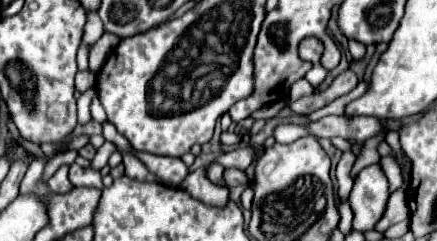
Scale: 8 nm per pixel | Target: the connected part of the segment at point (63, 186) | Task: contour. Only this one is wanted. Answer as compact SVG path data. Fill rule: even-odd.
M62 164L56 174L48 180L48 186L54 188L54 192L70 192L72 190L72 182L68 180L68 164Z

